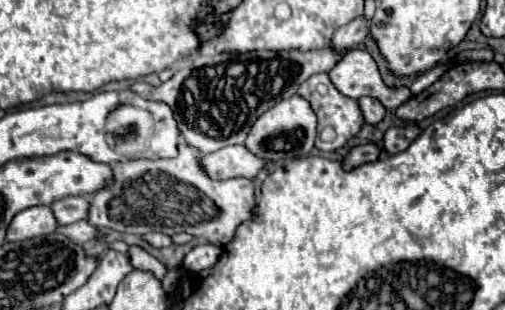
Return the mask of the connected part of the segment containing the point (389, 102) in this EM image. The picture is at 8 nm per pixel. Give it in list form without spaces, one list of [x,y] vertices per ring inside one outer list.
[[[364,49],[346,51],[346,55],[342,55],[342,59],[332,67],[328,77],[342,95],[350,99],[370,95],[376,97],[386,109],[396,109],[412,97],[408,87],[388,89],[382,83],[374,59]]]

